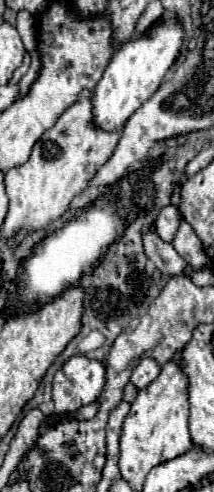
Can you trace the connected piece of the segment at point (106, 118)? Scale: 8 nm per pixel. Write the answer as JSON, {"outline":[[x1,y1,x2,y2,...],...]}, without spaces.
{"outline":[[171,18,165,24,157,24,153,32,143,34,129,44,123,44,119,52,111,58,109,66,103,72,97,88,93,90,93,118,91,124,105,132,121,132,127,118,145,102,149,100,155,90,159,88,163,76,173,66,175,58,179,56,179,48,183,42,183,30,179,20]]}

